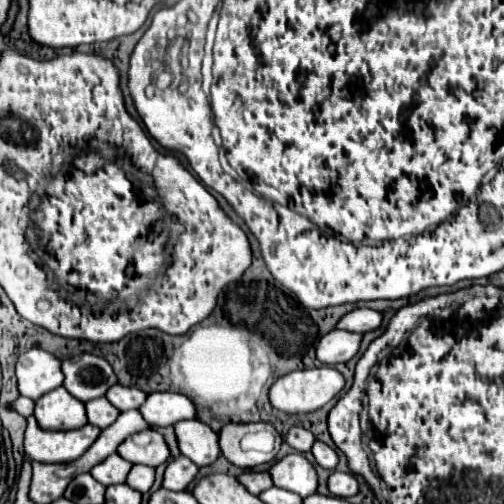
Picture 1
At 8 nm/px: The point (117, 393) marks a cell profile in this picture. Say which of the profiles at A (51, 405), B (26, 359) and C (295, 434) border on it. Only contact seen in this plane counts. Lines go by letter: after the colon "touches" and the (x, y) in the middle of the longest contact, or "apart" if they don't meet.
A: apart
B: apart
C: apart

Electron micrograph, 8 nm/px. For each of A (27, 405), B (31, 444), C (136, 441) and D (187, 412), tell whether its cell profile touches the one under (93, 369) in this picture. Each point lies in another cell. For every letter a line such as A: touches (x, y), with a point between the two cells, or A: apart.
A: apart
B: apart
C: apart
D: apart

